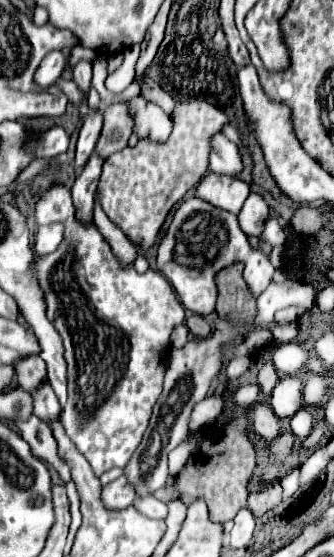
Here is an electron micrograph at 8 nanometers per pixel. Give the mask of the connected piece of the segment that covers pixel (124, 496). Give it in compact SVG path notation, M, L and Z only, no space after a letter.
M123 474L105 486L101 496L103 496L105 506L111 510L113 508L127 508L127 506L131 506L133 498L135 498L135 486Z

